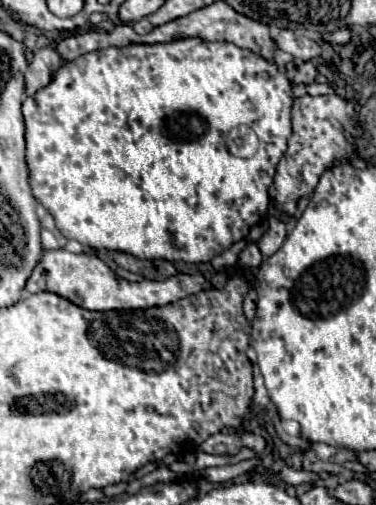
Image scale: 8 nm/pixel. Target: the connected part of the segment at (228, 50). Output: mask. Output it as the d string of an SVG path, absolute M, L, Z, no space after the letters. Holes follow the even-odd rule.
M189 37L171 43L107 47L101 51L91 51L71 63L65 63L53 75L53 81L47 87L37 91L33 97L27 97L23 103L31 191L35 199L39 199L43 207L55 217L57 229L67 239L77 239L81 245L89 245L93 249L103 247L109 251L125 251L139 259L167 259L187 263L211 261L215 255L229 249L233 243L245 239L249 235L249 229L267 217L267 209L271 203L269 187L273 185L277 163L285 155L287 139L291 135L293 101L295 101L293 83L285 71L281 71L273 61L249 49L241 49L229 41L211 43L199 37ZM239 125L251 127L259 137L259 149L249 159L231 155L225 145L225 135Z

